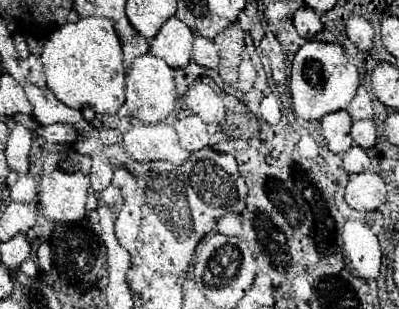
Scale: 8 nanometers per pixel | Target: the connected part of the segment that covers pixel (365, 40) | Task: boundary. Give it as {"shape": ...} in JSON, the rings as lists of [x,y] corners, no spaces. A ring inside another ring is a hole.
{"shape":[[[353,16],[349,18],[347,22],[347,36],[351,38],[351,42],[361,48],[361,50],[369,50],[373,46],[373,38],[375,38],[375,32],[373,32],[373,26],[361,18],[361,16]]]}

